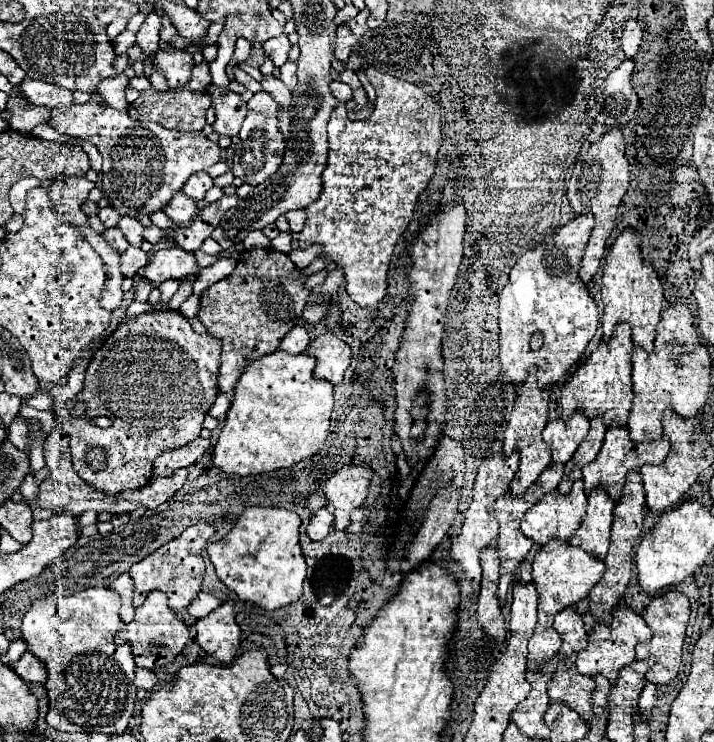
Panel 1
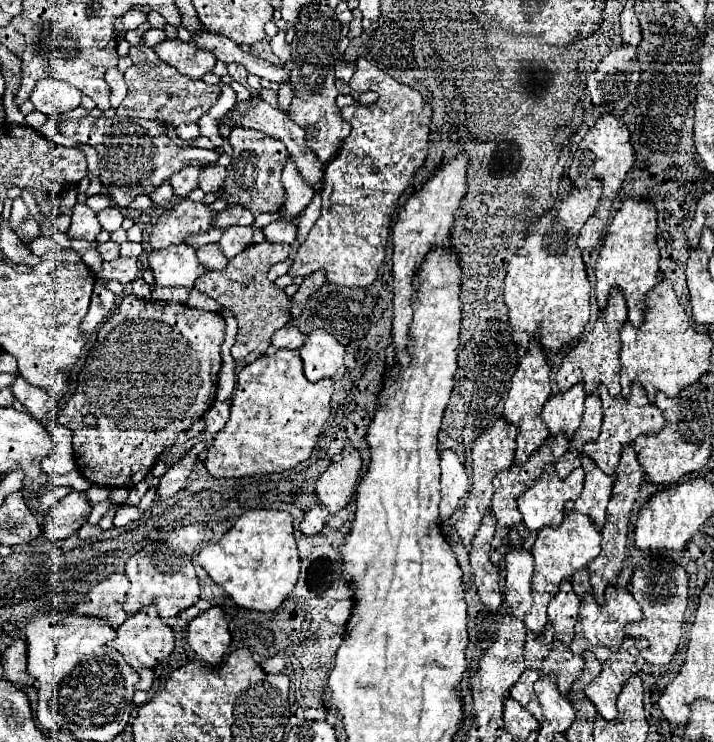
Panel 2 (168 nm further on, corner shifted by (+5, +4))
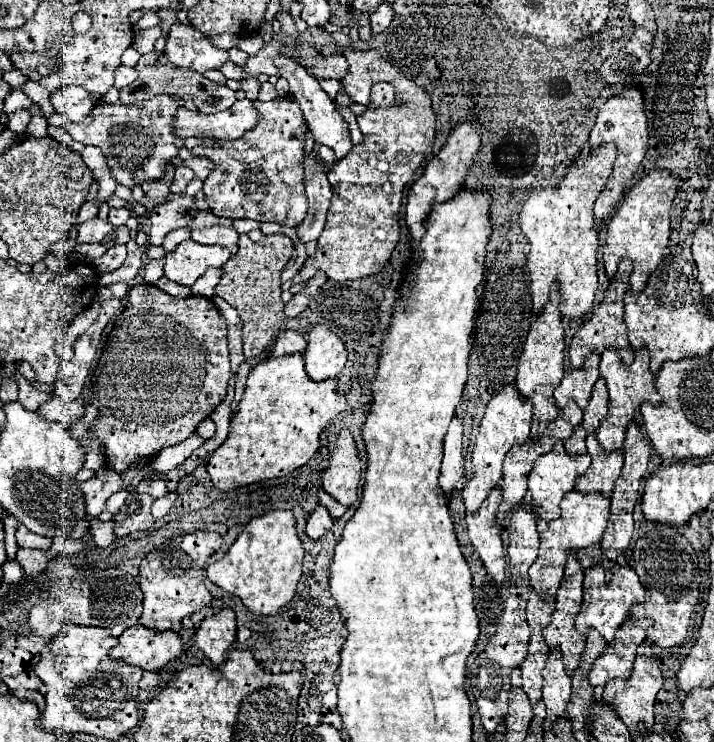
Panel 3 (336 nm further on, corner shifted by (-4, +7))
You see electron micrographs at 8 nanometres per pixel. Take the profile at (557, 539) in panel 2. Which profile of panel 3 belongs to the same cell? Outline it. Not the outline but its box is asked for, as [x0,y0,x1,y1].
[529,490,609,600]

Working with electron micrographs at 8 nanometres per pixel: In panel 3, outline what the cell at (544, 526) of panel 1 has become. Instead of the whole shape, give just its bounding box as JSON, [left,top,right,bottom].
[529,442,591,522]

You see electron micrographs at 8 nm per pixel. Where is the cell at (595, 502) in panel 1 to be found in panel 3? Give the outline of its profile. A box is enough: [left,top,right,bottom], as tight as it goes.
[575,434,623,498]

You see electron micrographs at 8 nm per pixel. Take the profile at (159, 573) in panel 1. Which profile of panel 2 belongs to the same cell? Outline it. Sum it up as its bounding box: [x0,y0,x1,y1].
[124,525,212,619]

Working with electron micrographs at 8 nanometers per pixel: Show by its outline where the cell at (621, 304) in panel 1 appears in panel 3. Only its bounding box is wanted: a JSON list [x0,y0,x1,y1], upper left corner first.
[603,170,677,294]

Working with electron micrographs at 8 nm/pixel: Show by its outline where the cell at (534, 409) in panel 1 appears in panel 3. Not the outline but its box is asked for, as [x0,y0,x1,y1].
[515,298,565,436]

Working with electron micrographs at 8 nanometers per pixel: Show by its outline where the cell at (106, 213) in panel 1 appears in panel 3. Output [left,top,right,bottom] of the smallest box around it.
[107,208,131,226]

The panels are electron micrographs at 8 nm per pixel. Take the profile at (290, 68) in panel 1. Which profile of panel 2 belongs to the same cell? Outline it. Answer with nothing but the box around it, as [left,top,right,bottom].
[270,31,290,61]

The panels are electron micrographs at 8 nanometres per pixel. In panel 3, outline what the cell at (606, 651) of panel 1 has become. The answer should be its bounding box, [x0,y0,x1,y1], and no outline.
[575,566,645,644]

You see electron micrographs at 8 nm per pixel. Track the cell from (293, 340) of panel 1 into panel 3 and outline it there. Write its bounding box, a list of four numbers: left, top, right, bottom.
[273,330,307,356]

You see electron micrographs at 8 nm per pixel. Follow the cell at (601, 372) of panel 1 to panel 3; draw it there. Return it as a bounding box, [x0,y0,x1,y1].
[569,260,635,368]

